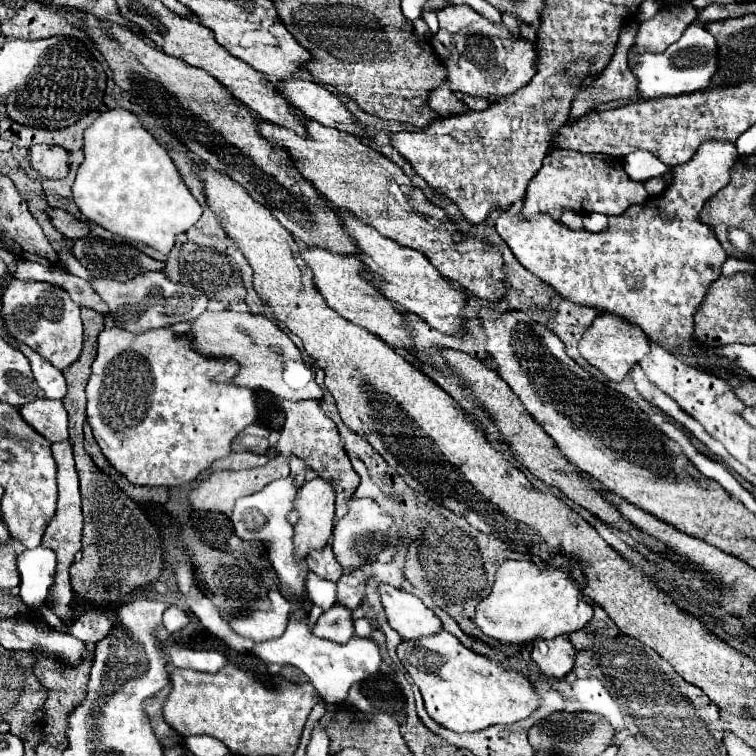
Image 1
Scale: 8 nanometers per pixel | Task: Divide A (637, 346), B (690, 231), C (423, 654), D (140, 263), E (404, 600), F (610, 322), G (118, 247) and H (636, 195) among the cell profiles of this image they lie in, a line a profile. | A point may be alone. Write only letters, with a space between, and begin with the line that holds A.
A F
B
C
D G
E
H

